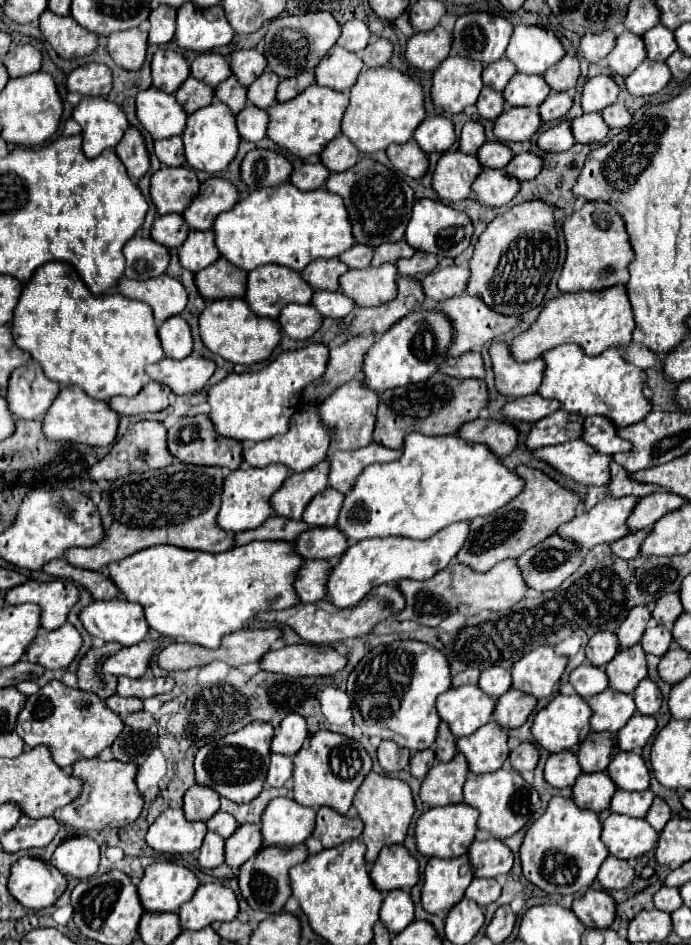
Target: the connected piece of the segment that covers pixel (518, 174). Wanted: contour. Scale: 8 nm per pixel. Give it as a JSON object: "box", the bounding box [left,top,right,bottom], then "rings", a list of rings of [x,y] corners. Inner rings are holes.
{"box":[505,152,543,182],"rings":[[[525,152],[525,154],[519,154],[515,156],[507,166],[505,166],[505,172],[513,178],[517,178],[519,182],[523,180],[533,180],[543,168],[543,162],[537,154],[531,154],[531,152]]]}

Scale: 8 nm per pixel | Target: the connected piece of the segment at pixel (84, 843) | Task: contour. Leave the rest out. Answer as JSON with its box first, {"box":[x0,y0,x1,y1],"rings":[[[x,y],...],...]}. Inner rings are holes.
{"box":[51,836,99,880],"rings":[[[87,836],[67,838],[57,846],[51,864],[65,876],[85,880],[97,872],[99,866],[99,846]]]}

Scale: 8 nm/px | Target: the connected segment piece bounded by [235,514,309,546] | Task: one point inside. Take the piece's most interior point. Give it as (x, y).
(274, 528)

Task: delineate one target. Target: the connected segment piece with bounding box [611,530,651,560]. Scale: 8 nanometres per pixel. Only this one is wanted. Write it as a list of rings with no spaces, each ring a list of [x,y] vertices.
[[[635,530],[635,532],[629,532],[625,538],[617,540],[611,544],[611,550],[619,556],[619,558],[625,558],[625,560],[631,560],[631,558],[637,558],[639,552],[641,552],[641,542],[647,538],[651,530]]]

